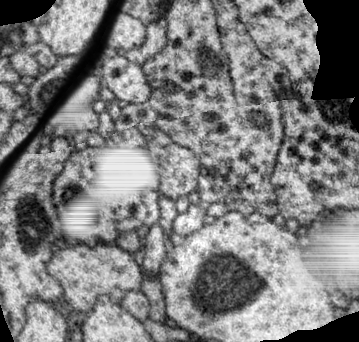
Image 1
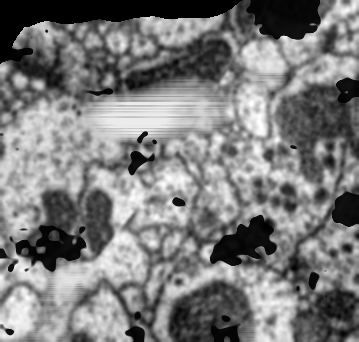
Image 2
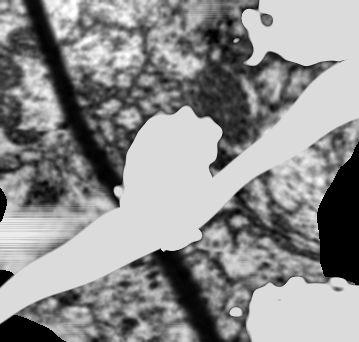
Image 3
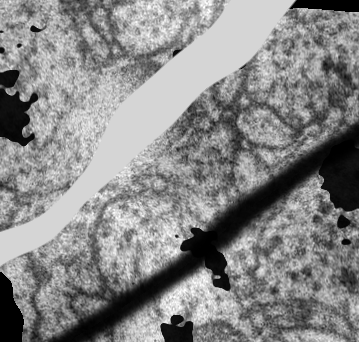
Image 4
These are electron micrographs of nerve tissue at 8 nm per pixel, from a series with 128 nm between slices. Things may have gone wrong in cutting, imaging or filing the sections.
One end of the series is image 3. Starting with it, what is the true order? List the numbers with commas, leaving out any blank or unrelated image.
3, 4, 1, 2

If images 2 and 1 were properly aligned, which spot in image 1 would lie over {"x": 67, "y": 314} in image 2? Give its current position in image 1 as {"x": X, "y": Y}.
{"x": 83, "y": 341}

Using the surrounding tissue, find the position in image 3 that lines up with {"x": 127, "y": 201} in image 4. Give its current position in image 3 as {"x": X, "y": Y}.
{"x": 149, "y": 52}

